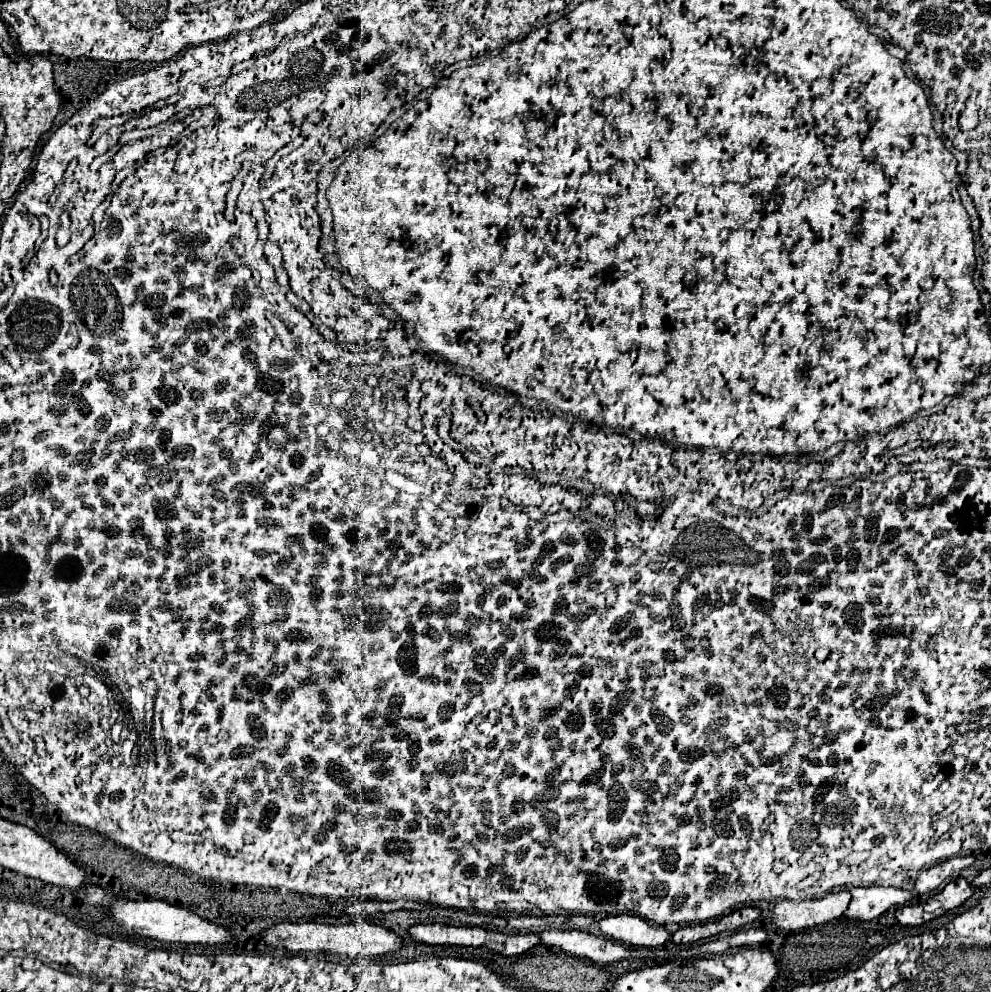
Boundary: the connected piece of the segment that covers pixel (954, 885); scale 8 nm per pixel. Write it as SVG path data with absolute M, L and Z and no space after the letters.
M957 877L955 881L951 881L934 898L942 903L940 913L945 913L953 910L953 907L958 907L963 904L971 895L973 895L972 886L963 877Z

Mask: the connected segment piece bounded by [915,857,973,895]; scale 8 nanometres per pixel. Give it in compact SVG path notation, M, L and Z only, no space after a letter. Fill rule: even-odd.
M953 857L953 859L947 859L939 865L933 865L929 869L923 869L915 881L915 891L919 895L923 893L929 893L929 891L935 891L943 881L947 881L953 873L969 867L973 863L973 857Z

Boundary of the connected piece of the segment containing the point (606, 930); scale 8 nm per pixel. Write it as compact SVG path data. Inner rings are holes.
M631 913L601 919L599 931L609 941L619 941L629 947L659 947L671 939L663 927L653 927L645 919Z

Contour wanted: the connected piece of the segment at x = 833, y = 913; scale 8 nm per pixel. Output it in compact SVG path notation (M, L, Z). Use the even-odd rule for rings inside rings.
M843 889L815 901L781 901L773 909L773 925L781 931L797 931L821 925L825 921L841 917L849 905L849 899L849 891Z

